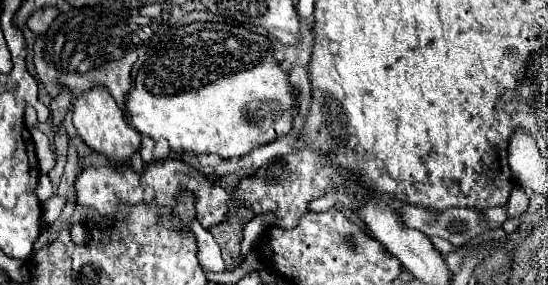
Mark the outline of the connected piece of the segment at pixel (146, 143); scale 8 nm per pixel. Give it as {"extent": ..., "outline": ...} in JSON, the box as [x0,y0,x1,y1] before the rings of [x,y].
{"extent":[140,136,155,163],"outline":[[[141,136],[140,155],[145,163],[152,161],[155,142],[148,137]]]}

